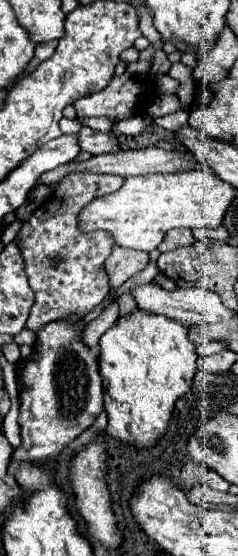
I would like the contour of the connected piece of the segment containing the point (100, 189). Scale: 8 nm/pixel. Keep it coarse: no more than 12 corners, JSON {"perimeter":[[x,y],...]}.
{"perimeter":[[68,173],[16,239],[36,301],[26,327],[108,297],[108,231],[80,233],[120,175]]}

